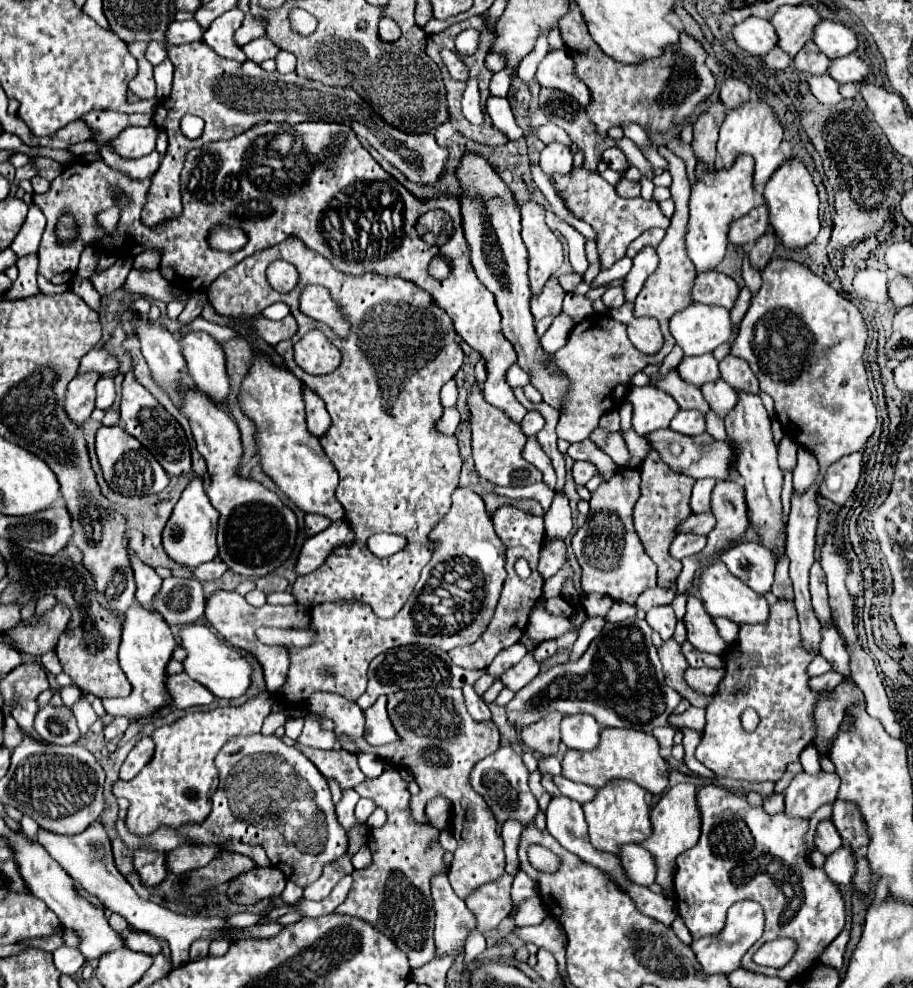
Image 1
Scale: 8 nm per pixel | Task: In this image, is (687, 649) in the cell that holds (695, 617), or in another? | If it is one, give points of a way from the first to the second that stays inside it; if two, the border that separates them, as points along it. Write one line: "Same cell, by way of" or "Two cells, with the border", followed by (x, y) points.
Two cells, with the border (687, 640), (694, 647), (696, 647), (696, 649), (699, 649), (700, 651), (723, 656)

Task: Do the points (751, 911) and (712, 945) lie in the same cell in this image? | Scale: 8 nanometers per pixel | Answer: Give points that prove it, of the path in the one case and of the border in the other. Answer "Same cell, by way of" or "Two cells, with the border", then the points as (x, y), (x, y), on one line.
Same cell, by way of (744, 916)

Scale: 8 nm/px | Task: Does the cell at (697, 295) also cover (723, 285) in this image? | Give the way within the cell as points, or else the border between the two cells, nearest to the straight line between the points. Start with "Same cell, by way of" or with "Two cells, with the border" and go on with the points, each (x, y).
Same cell, by way of (716, 294)

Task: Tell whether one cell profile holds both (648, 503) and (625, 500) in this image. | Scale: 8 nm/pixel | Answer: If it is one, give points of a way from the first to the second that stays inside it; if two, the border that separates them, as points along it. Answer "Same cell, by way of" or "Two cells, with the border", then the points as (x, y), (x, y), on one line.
Two cells, with the border (640, 467), (641, 495), (633, 510), (633, 526), (646, 553), (657, 565), (657, 583)

